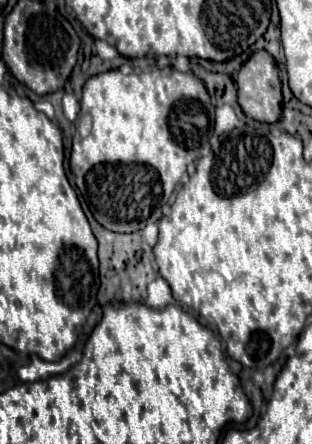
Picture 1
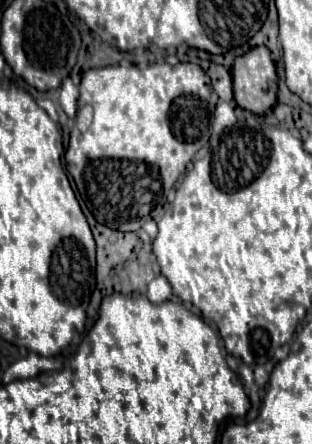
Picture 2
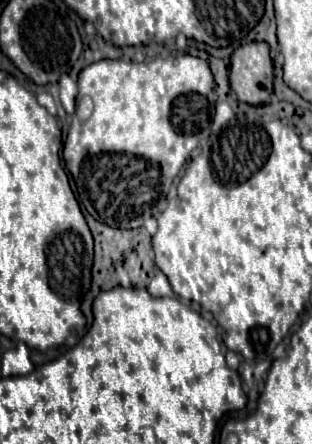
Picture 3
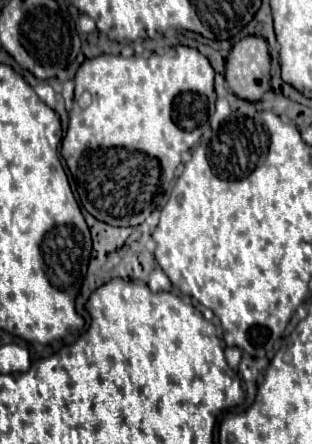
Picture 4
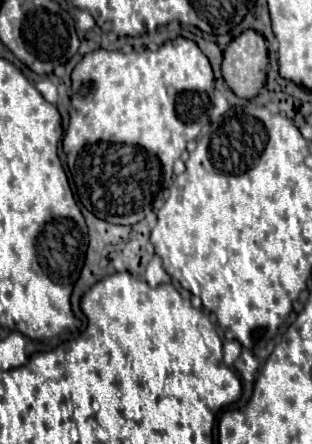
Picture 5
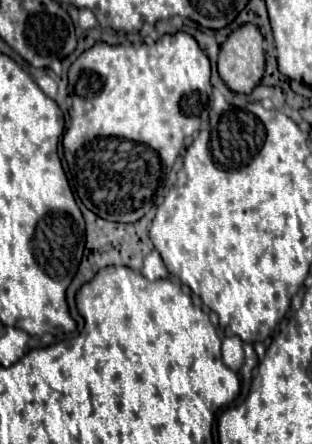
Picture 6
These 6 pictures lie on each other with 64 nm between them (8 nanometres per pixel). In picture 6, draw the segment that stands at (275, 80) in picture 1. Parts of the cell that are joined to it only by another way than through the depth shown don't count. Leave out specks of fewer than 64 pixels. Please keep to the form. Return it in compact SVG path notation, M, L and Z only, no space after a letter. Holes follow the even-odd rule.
M244 24L220 48L218 72L236 94L252 94L264 76L264 38L254 24Z

